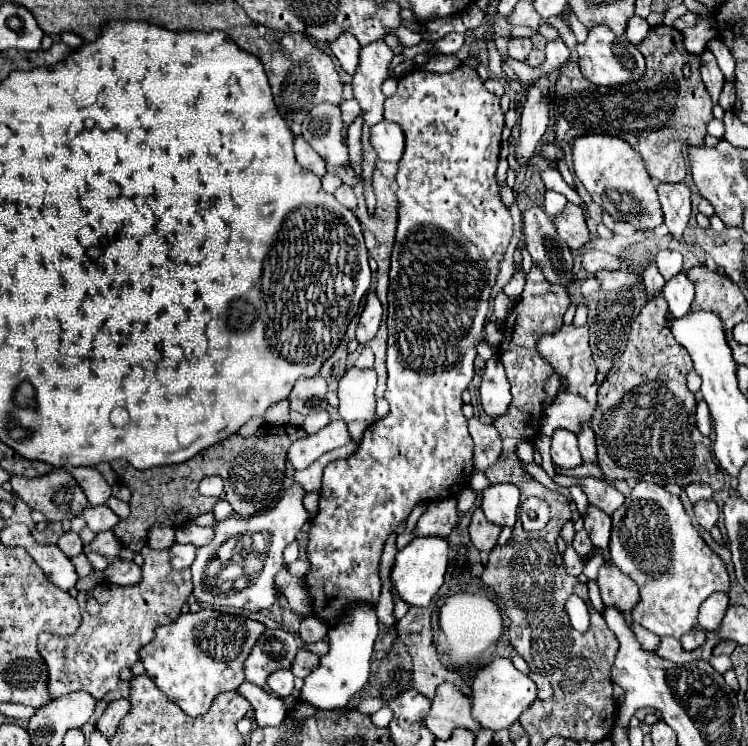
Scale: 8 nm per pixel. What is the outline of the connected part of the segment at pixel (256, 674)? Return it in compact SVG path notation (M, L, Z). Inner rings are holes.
M267 629L245 661L245 679L263 687L273 671L291 669L291 661L295 659L295 655L297 641L291 631Z

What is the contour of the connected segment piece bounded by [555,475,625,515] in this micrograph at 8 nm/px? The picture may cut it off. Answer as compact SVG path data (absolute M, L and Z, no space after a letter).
M557 475L555 483L571 487L571 485L579 485L583 489L583 493L589 499L589 505L601 509L607 515L613 515L615 509L619 509L619 505L623 505L625 497L607 481L603 479L595 479L595 477L567 477L567 475Z

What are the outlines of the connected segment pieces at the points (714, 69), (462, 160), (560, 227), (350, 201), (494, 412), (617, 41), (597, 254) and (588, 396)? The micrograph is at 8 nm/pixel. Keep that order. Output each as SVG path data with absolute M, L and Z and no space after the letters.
M705 49L701 53L701 75L703 75L705 87L707 87L713 103L717 103L719 95L721 95L721 89L723 89L723 83L725 83L725 77L723 77L721 69L717 67L715 55L709 49Z
M461 65L451 73L437 75L427 71L409 71L399 79L395 95L385 99L385 119L397 123L405 133L405 153L399 161L399 173L397 173L397 201L399 201L399 225L395 235L395 245L391 253L391 271L389 271L389 313L387 313L387 327L389 327L389 341L387 341L387 389L385 399L389 403L389 415L381 421L371 423L363 439L357 447L357 451L347 459L331 461L323 471L323 487L321 487L321 499L319 499L319 513L311 521L309 527L309 543L305 547L307 559L309 559L309 571L305 573L305 587L311 597L313 615L319 615L327 625L337 625L337 621L343 617L345 609L355 603L367 603L377 605L381 595L381 577L379 577L379 563L383 545L389 539L389 535L409 517L413 507L417 503L431 503L445 497L457 495L465 487L465 475L467 465L471 459L471 473L473 473L473 439L467 431L467 419L461 413L461 393L467 389L469 381L473 379L473 359L475 359L475 345L483 339L483 321L487 317L489 307L489 295L497 281L499 263L507 251L507 245L513 235L513 219L509 209L503 205L499 195L499 185L495 181L497 161L499 161L499 147L501 147L501 131L505 125L505 115L499 107L499 97L489 93L483 87L483 81L479 79L479 73L473 67Z
M567 203L565 209L555 217L555 227L561 239L571 247L571 251L579 251L585 247L585 243L591 241L583 211L575 203Z
M341 185L333 195L335 195L335 199L339 199L339 203L343 203L347 209L355 209L355 207L357 207L357 199L355 199L353 187Z
M493 355L485 363L485 373L483 373L479 393L481 393L481 405L489 417L499 417L499 413L503 415L507 411L511 403L509 381L505 377L503 363L499 361L497 355Z
M597 25L589 31L589 37L583 45L577 45L581 73L595 85L623 85L629 81L639 81L645 73L645 57L641 51L627 41L627 37L617 37L605 25Z
M589 249L583 253L583 269L587 273L597 273L601 269L619 271L619 269L623 269L623 263L615 255L609 255L609 253L603 253L597 249Z
M563 325L561 331L553 333L553 335L545 335L539 345L537 345L539 353L553 365L555 373L559 373L563 377L563 385L559 391L559 397L543 411L543 419L541 419L541 433L543 435L553 435L553 431L557 429L567 429L573 433L579 433L579 425L581 421L589 421L595 405L597 405L597 389L599 383L595 379L597 375L597 367L591 359L591 349L589 349L589 327L575 327L575 325Z

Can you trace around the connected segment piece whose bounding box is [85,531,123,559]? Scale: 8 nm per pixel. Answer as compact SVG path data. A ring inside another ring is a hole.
M103 531L103 533L97 533L97 537L93 539L93 543L89 543L85 549L97 551L103 557L113 559L113 557L119 555L119 551L123 549L123 545L119 545L119 539L115 537L113 531Z

